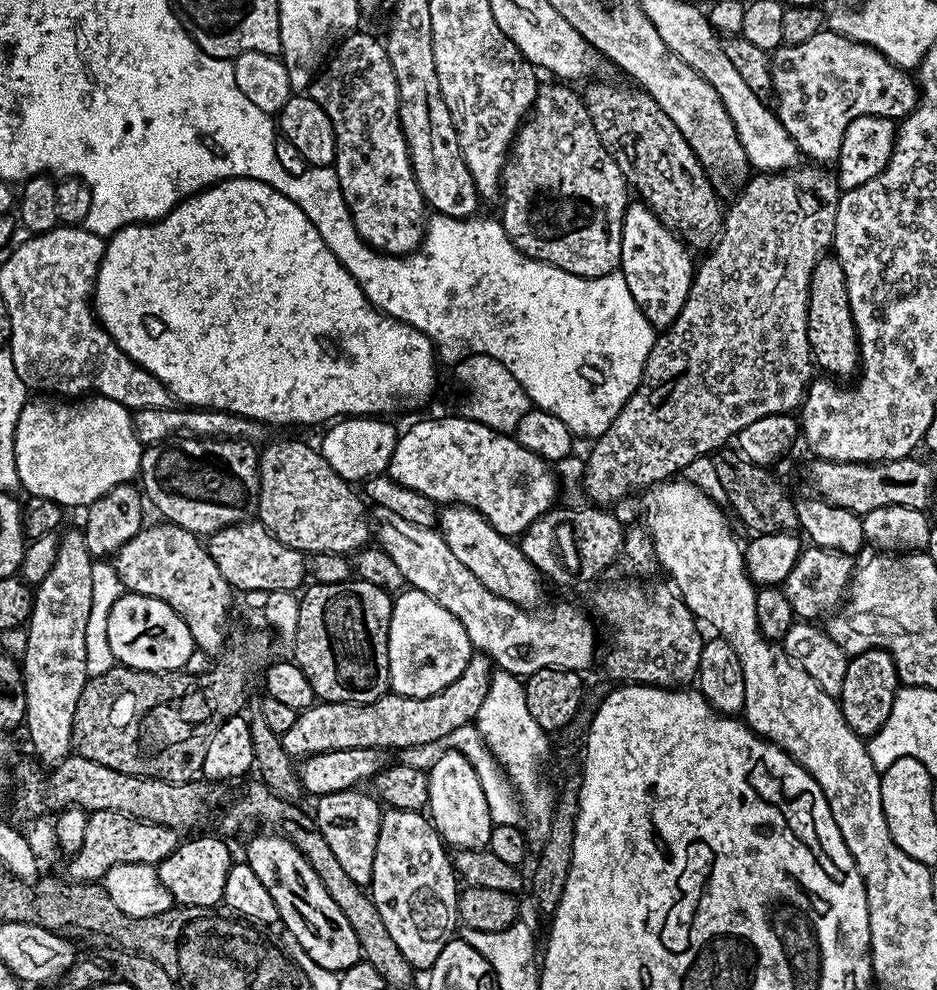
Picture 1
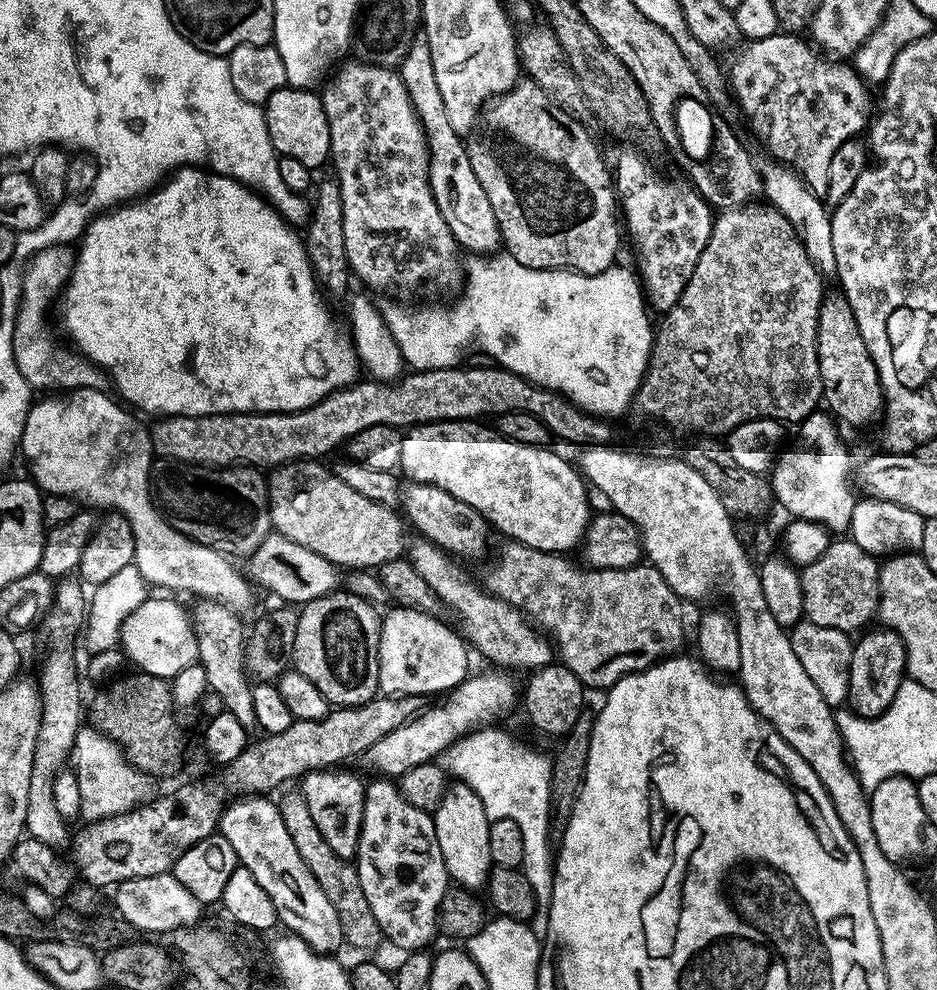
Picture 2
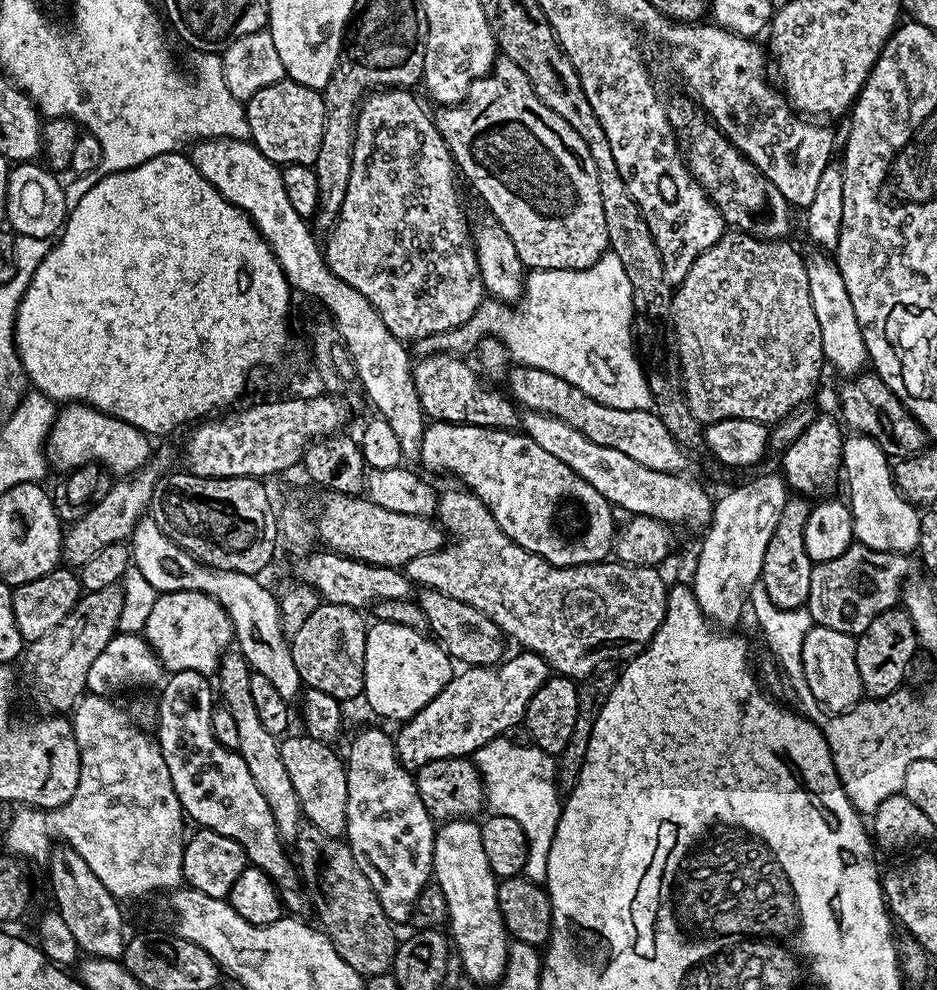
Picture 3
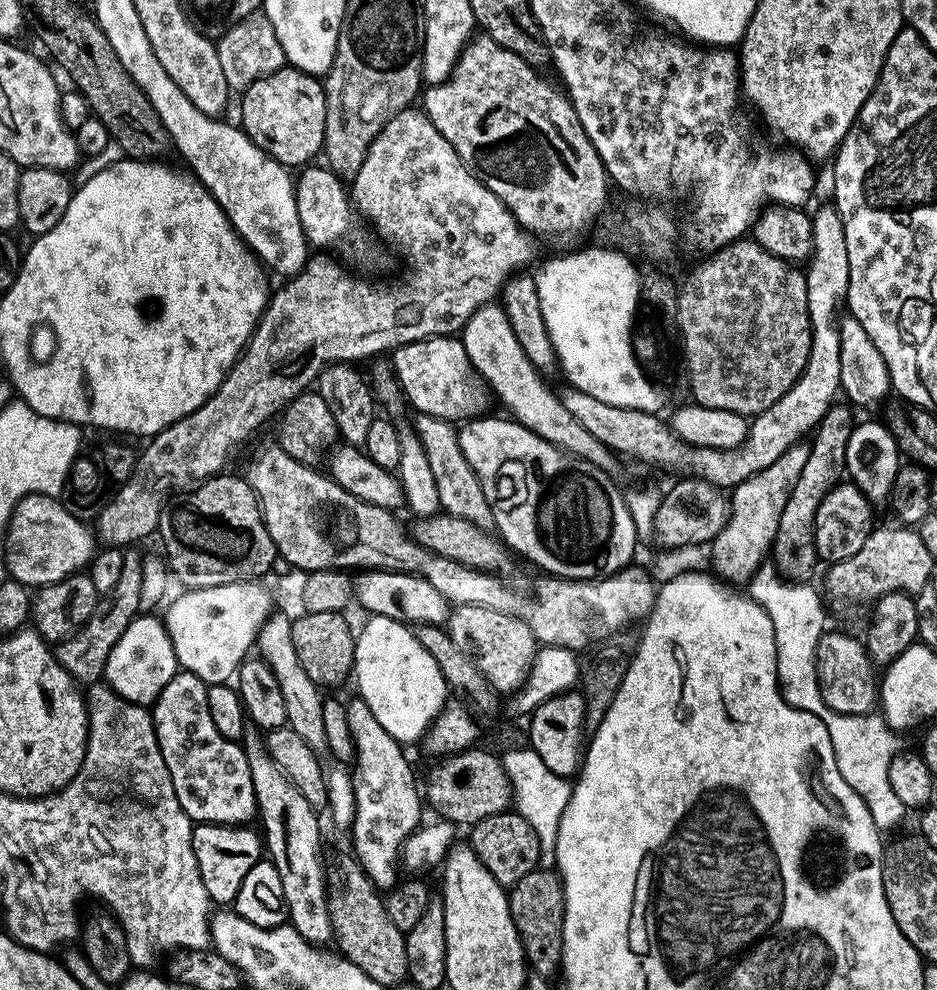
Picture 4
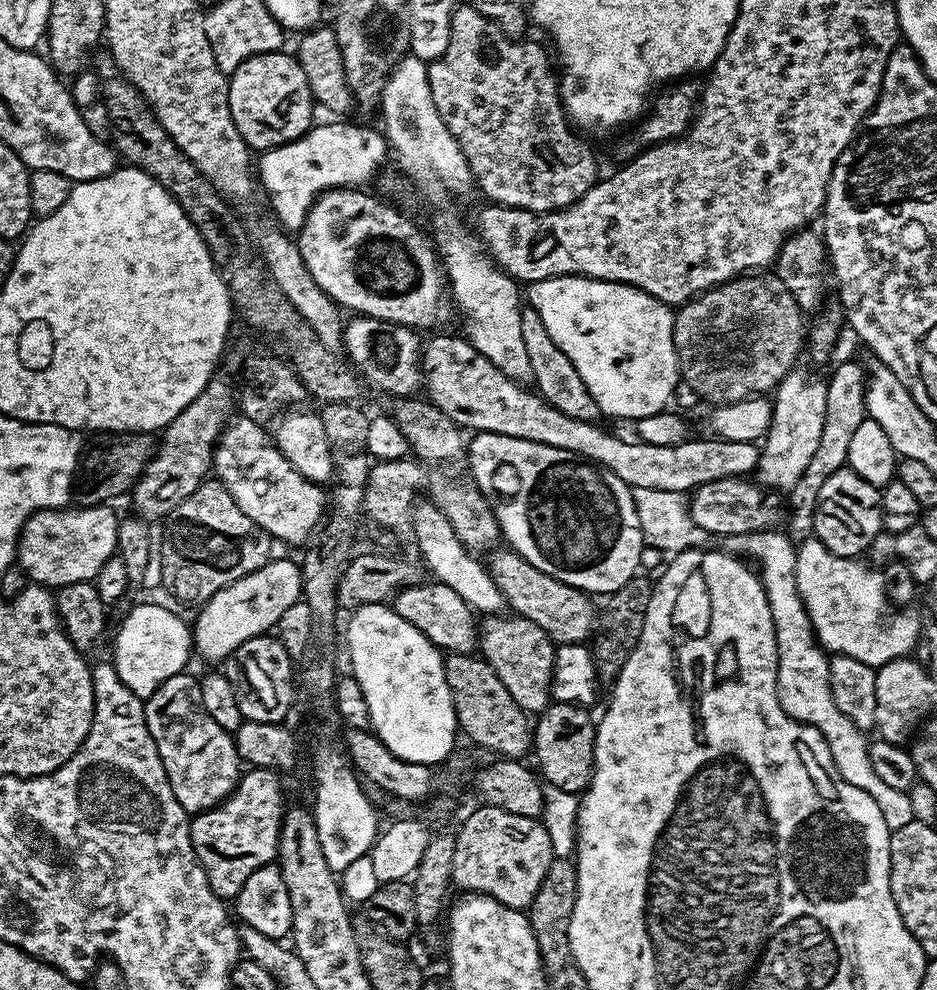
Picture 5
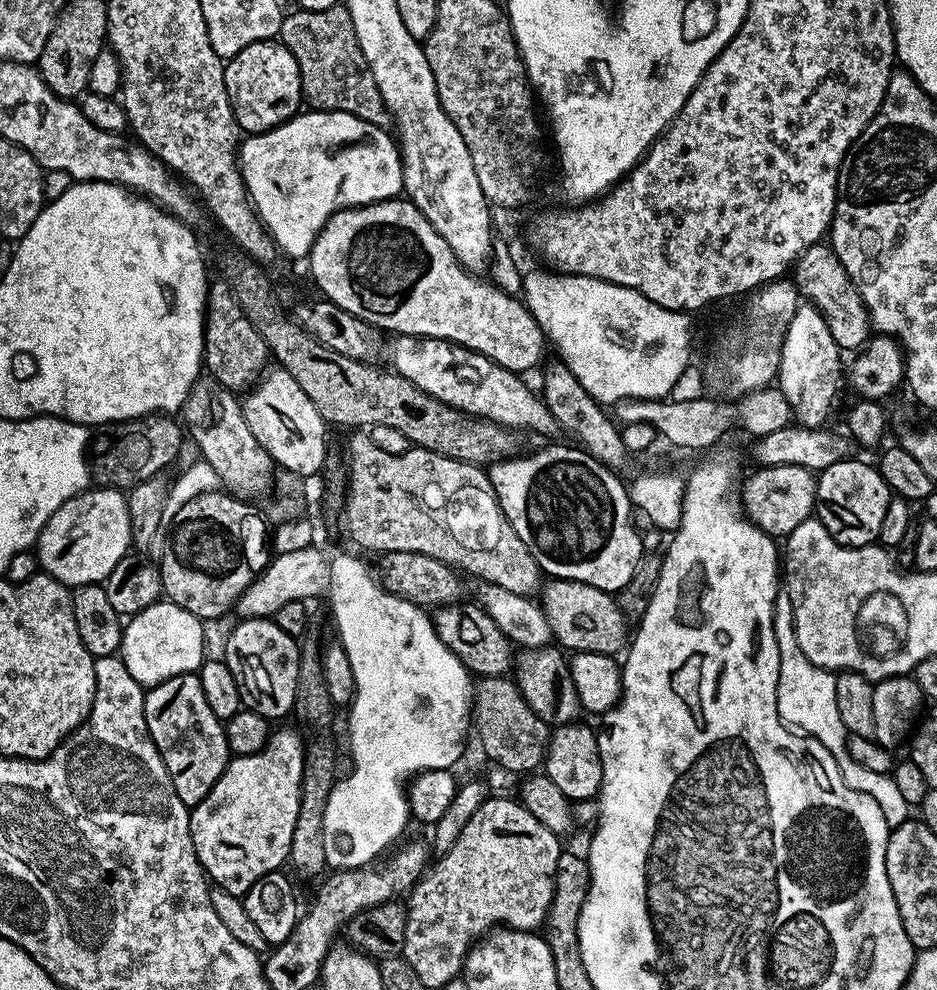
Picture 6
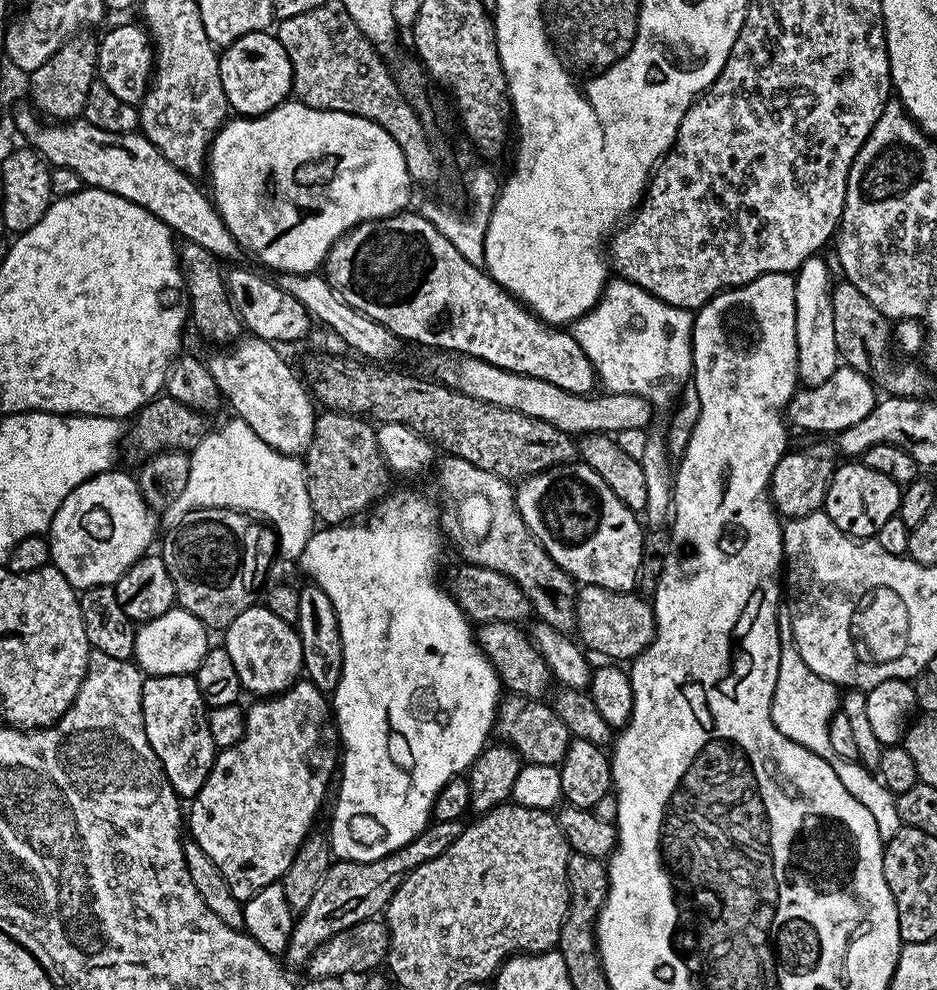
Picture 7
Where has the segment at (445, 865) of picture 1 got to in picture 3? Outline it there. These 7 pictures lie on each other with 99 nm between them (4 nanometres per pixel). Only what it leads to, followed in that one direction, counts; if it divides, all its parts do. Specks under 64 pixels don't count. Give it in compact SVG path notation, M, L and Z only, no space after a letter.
M368 728L361 736L353 740L352 745L348 748L348 756L346 755L346 767L348 770L348 830L346 839L350 850L362 870L362 874L366 874L366 882L370 882L370 886L378 894L378 902L382 902L382 910L386 910L386 914L393 922L411 921L414 916L416 900L423 894L424 889L429 887L430 881L433 879L432 859L434 858L437 825L434 823L432 815L426 810L426 806L422 806L422 798L416 793L416 782L413 773L400 763L400 756L396 753L395 739L391 735L387 736L382 729Z

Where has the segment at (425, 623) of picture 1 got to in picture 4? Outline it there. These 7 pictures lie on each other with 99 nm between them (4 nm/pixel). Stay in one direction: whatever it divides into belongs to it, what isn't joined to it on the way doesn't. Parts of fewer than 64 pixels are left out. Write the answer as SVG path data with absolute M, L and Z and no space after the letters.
M369 615L364 629L359 629L355 637L356 649L352 666L354 669L354 680L356 676L356 688L359 699L370 706L374 718L382 722L382 727L401 744L411 746L412 743L423 741L428 727L436 720L436 716L444 709L446 701L450 696L450 689L438 668L438 663L430 656L430 651L422 646L422 642L415 638L413 629L399 620L391 620L385 616Z

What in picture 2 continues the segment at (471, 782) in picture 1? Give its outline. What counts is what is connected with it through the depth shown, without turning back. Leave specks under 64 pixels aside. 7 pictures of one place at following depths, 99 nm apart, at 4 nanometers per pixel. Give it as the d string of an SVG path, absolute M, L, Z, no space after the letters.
M453 783L436 807L434 819L438 850L442 850L449 877L461 888L483 889L494 865L490 858L490 821L478 794L464 783Z

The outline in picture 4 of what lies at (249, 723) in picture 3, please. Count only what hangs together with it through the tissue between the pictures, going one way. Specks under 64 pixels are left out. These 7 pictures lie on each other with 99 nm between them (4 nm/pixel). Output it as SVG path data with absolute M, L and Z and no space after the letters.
M259 731L245 732L242 747L246 754L246 762L250 762L250 778L254 782L258 820L259 823L264 823L262 840L266 845L266 856L282 878L282 891L286 894L290 927L298 930L298 934L302 934L302 938L306 938L311 944L327 945L327 940L329 943L333 939L332 919L328 909L326 867L324 868L324 860L320 857L320 820L316 817L319 816L317 809L313 808L312 803L300 793L298 786L294 786L294 782L278 766L278 762L274 762L274 758L270 758L270 750L266 746L265 737Z

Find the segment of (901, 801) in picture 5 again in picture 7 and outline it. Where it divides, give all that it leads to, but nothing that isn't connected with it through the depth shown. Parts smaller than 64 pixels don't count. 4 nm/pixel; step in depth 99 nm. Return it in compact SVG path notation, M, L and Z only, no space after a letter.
M787 606L777 611L776 625L780 639L780 657L778 658L778 682L774 686L772 699L774 726L778 726L778 730L786 734L786 738L798 742L798 746L804 746L806 750L818 754L818 758L830 762L830 766L834 766L834 774L838 774L839 780L842 781L842 786L846 786L846 790L854 794L854 798L858 798L858 802L862 802L862 806L866 806L866 810L870 810L870 814L874 816L880 839L885 842L891 840L902 826L896 809L896 796L884 785L879 775L873 774L855 760L838 758L834 746L830 746L830 722L841 707L841 693L836 685L831 684L826 678L818 678L818 674L814 674L814 670L810 670L806 662L802 662L802 654L798 654L794 642L794 630Z

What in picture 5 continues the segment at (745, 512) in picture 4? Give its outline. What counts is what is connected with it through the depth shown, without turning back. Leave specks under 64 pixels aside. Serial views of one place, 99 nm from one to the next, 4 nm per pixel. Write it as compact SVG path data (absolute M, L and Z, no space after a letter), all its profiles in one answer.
M800 371L789 372L774 390L772 424L760 448L760 460L754 473L755 479L765 489L779 490L784 494L791 491L798 478L802 478L806 466L810 466L810 458L814 458L814 450L818 450L818 442L822 438L822 422L826 422L827 383Z

